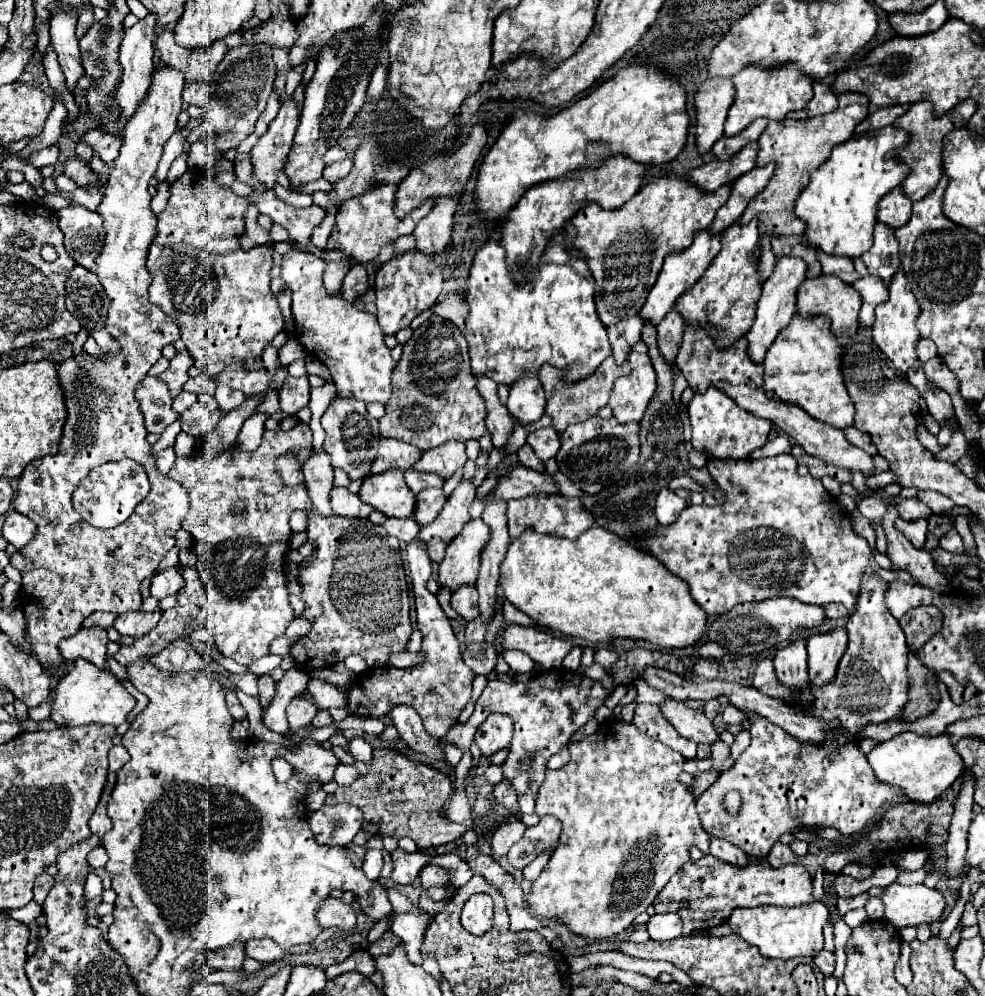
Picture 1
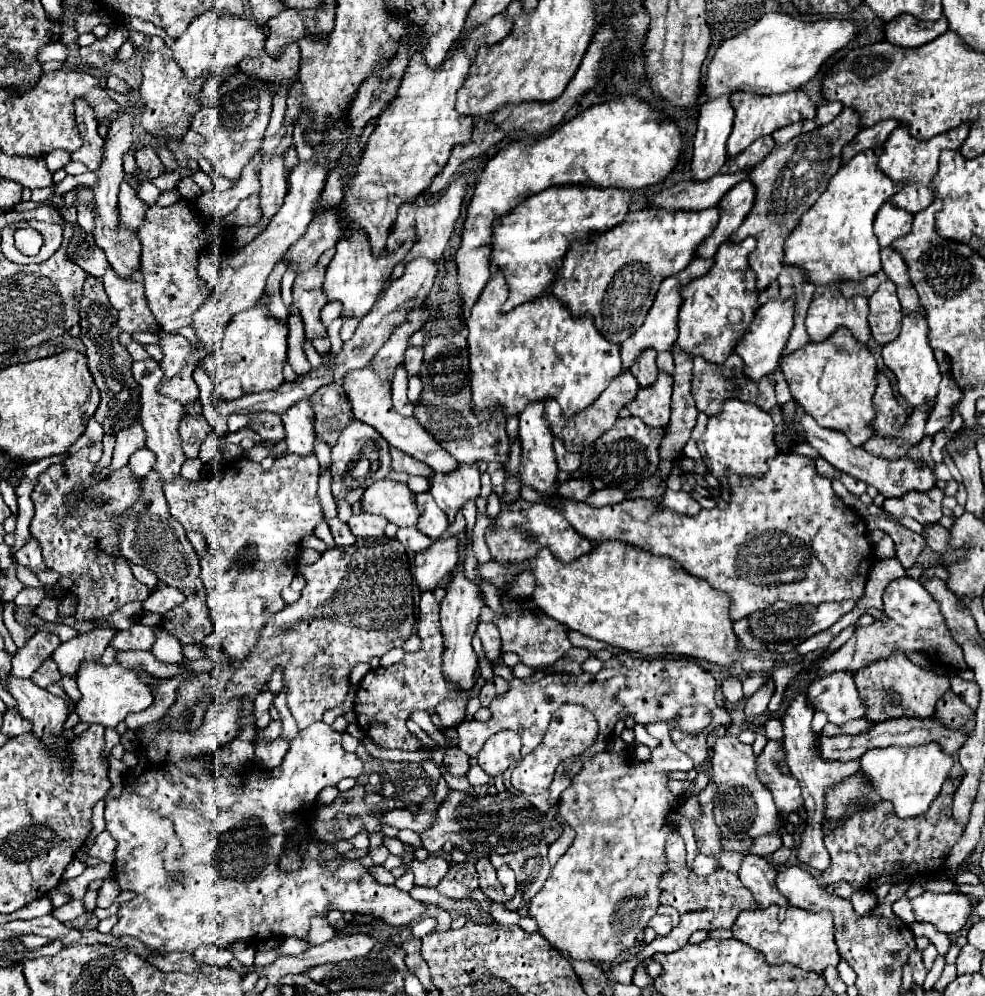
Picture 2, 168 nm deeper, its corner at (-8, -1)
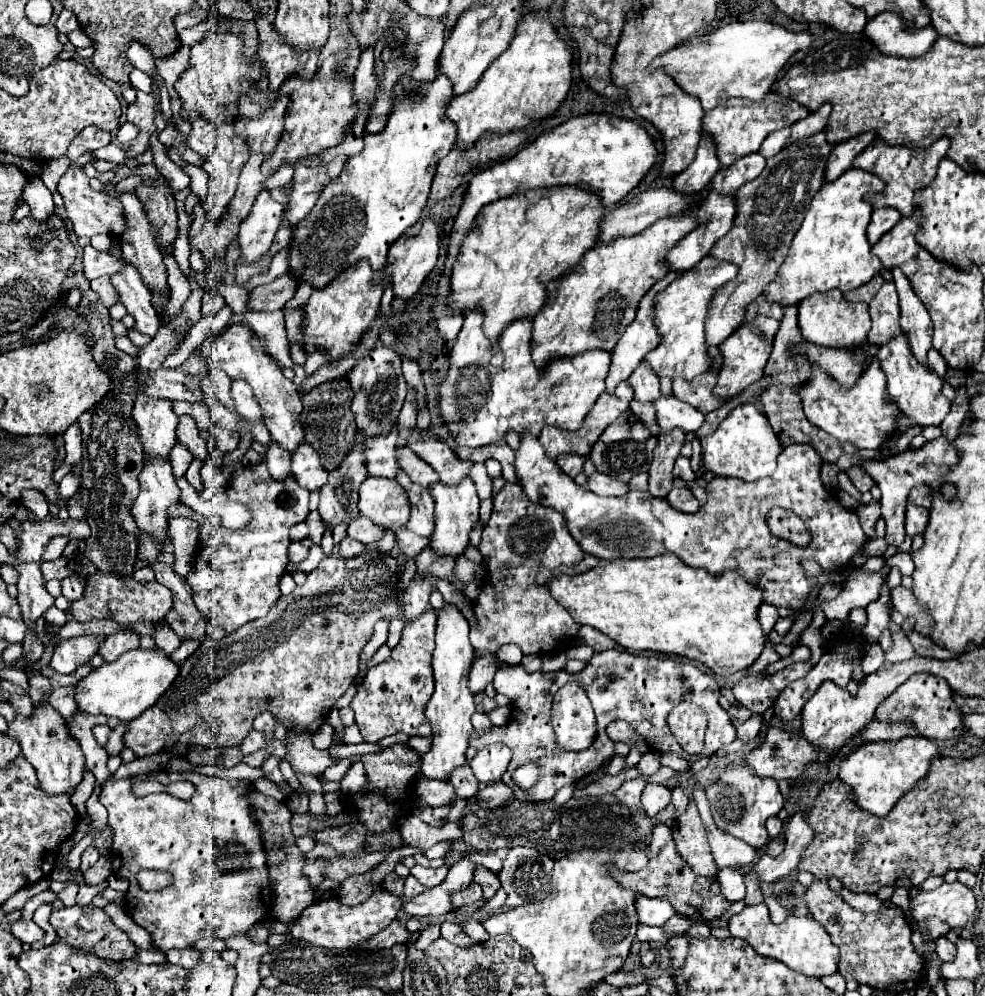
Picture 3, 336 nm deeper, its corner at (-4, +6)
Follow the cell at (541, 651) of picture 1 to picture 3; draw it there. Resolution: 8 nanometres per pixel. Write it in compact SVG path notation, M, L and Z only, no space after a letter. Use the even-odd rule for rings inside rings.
M504 484L504 488L494 498L490 522L482 530L480 554L484 556L484 564L488 566L488 580L484 580L478 600L472 602L472 612L476 618L476 626L470 626L474 658L478 658L478 654L494 654L504 644L516 644L522 648L524 654L556 654L556 646L564 650L576 640L580 624L574 622L566 608L560 608L558 602L554 602L548 586L540 586L536 582L536 576L542 568L554 568L562 564L576 566L584 558L582 548L566 530L562 514L530 502L530 498L522 494L522 488L518 484Z

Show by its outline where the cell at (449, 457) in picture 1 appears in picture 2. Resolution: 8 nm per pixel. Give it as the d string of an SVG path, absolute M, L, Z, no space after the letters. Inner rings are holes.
M460 465L450 473L434 473L430 483L430 493L446 511L450 523L454 521L456 511L462 509L468 499L476 499L480 495L478 465Z

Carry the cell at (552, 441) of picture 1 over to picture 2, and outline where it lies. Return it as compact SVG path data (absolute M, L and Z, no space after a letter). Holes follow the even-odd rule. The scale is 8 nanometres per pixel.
M554 439L554 451L556 451L556 463L560 471L572 473L580 467L580 453L572 453L564 447L564 441Z

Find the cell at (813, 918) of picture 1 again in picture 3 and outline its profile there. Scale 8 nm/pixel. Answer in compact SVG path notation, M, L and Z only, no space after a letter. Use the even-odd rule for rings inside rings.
M756 904L756 906L746 906L740 914L732 916L728 930L732 932L732 936L746 940L758 954L784 962L788 968L804 976L824 978L838 970L838 948L832 944L826 930L810 916L806 918L790 916L782 924L774 924L770 920L766 904Z

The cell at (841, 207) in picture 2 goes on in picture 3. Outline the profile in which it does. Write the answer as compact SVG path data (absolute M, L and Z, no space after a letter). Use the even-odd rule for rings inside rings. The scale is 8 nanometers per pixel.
M854 168L846 170L838 180L822 186L810 202L786 260L778 268L778 280L764 290L766 300L780 306L796 306L814 292L828 292L832 288L848 292L870 282L882 268L880 260L872 256L870 244L874 246L900 220L900 212L896 208L878 208L872 212L872 206L864 202L864 194L880 190L884 190L884 182L880 178Z

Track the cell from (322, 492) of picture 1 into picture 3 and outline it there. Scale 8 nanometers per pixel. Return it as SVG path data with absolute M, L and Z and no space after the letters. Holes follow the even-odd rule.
M344 538L342 544L340 544L340 556L342 558L356 558L360 554L364 554L368 548L364 544L358 544L356 540L352 538Z

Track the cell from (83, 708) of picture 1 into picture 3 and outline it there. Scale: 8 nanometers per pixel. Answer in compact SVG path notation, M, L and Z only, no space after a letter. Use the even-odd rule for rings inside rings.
M132 650L122 654L112 664L102 664L98 670L92 670L86 678L76 684L76 702L78 708L86 714L104 714L128 722L138 718L144 710L154 706L158 698L170 688L176 680L180 666L172 662L162 650Z

